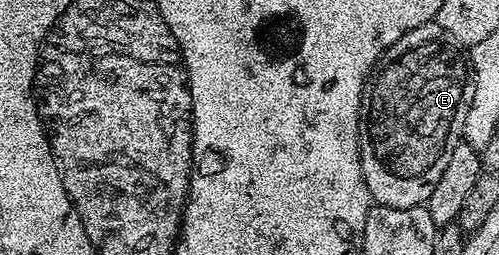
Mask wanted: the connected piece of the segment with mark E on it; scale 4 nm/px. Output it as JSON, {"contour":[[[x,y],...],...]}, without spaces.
{"contour":[[[435,21],[424,24],[420,28],[412,28],[404,36],[400,36],[400,40],[396,40],[396,44],[392,44],[384,51],[367,81],[366,89],[362,91],[362,107],[358,121],[358,151],[362,161],[364,184],[368,184],[368,192],[377,205],[388,208],[412,208],[413,206],[421,206],[430,199],[432,188],[436,188],[436,184],[440,181],[440,176],[448,164],[448,159],[452,156],[452,148],[456,148],[458,143],[463,141],[462,129],[468,113],[470,93],[471,68],[468,65],[467,55],[457,40],[449,35],[444,28],[438,26]]]}

